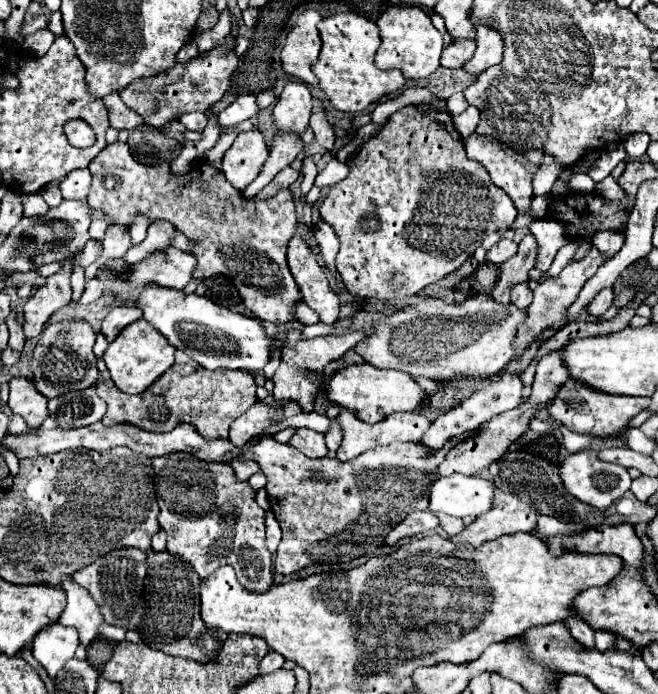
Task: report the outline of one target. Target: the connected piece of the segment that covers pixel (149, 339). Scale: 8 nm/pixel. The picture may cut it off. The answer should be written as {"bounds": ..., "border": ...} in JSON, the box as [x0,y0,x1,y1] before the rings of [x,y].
{"bounds":[103,320,175,394],"border":[[[137,320],[129,324],[107,348],[103,360],[107,364],[107,370],[111,374],[111,380],[115,386],[125,394],[141,394],[145,392],[163,372],[167,372],[173,364],[175,348],[167,344],[167,338],[161,336],[147,320]]]}

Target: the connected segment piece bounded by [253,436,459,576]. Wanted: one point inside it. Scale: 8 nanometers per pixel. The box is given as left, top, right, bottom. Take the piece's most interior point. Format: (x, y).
(329, 512)

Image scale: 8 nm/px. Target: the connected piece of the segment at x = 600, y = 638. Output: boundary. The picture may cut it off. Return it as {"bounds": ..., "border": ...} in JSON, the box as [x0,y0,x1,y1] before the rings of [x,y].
{"bounds":[595,632,615,652],"border":[[[595,632],[595,648],[599,650],[599,652],[607,652],[607,650],[615,650],[615,640],[613,640],[613,636],[609,634],[609,632]]]}

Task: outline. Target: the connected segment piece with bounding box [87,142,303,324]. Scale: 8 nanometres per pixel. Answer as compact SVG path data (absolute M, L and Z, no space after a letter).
M115 142L115 144L103 148L103 152L99 152L99 156L95 156L95 160L89 164L89 170L93 176L93 182L91 182L91 188L87 194L87 202L91 208L101 210L115 224L121 224L121 226L131 226L131 222L137 214L147 216L149 222L155 222L155 220L171 222L193 242L191 254L197 258L197 264L193 270L193 280L205 280L205 278L217 276L217 274L227 276L239 290L243 304L257 318L273 322L273 324L297 322L295 306L303 298L301 298L301 292L299 292L291 272L289 272L287 258L285 258L287 242L295 234L295 228L297 228L297 212L295 212L293 194L289 188L277 190L277 194L267 200L257 200L255 196L245 198L239 190L235 190L225 180L225 176L219 168L215 168L207 162L197 162L197 166L193 166L187 174L175 176L175 174L171 174L169 162L161 162L161 166L153 166L153 168L135 162L135 158L129 152L129 146L121 144L121 142Z

